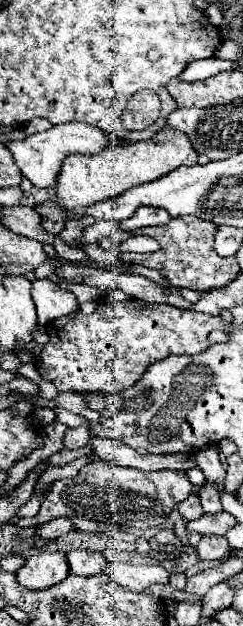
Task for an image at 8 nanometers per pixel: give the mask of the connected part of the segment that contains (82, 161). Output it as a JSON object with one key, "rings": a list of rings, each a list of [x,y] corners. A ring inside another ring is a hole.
{"rings":[[[165,127],[149,141],[129,143],[121,147],[107,147],[97,155],[67,157],[63,161],[63,169],[59,173],[59,181],[55,189],[57,189],[59,203],[63,207],[79,209],[79,207],[89,207],[103,199],[113,199],[135,185],[155,181],[157,177],[163,177],[165,173],[171,173],[181,165],[195,165],[195,163],[197,163],[197,153],[191,141],[179,131]]]}

